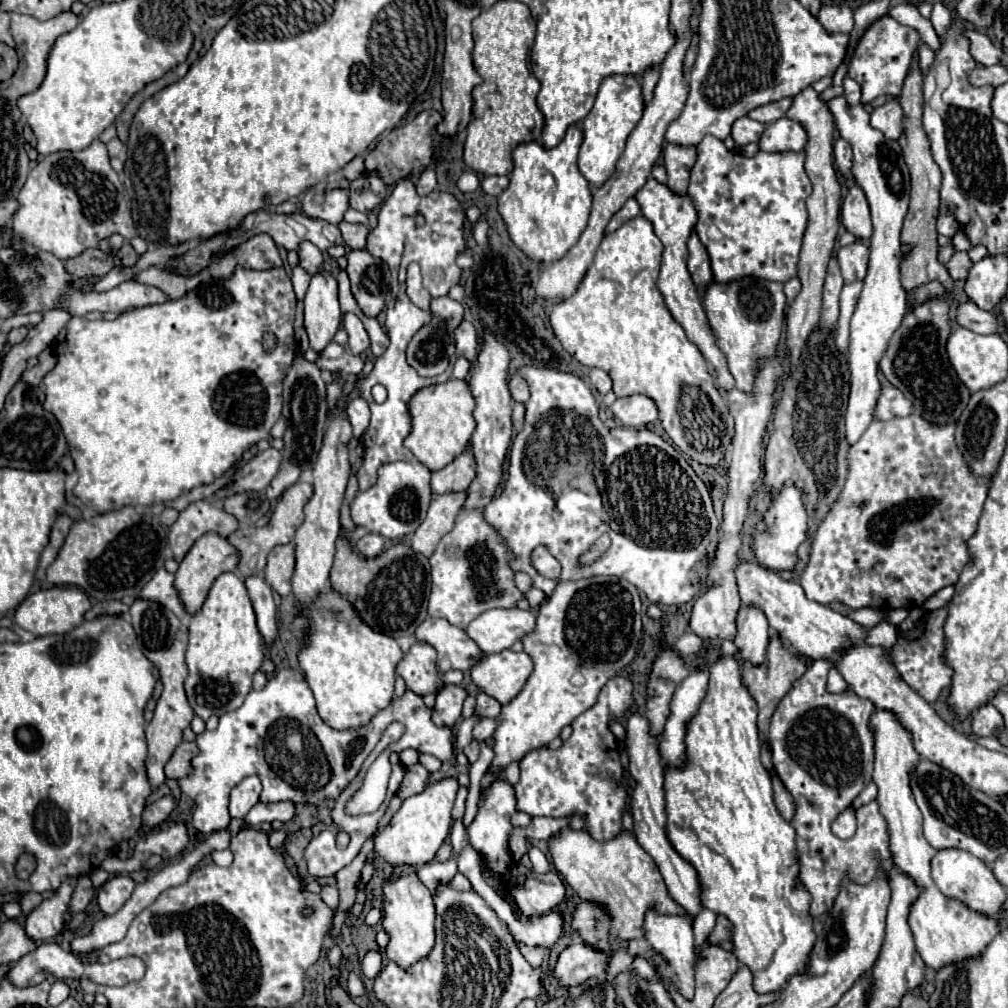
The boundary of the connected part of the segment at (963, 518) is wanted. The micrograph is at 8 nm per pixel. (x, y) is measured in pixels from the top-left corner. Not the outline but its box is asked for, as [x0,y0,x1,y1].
[799,413,991,609]

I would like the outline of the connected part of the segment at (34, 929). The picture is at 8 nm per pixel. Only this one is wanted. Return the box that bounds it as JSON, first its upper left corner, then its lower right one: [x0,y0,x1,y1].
[25,879,77,943]

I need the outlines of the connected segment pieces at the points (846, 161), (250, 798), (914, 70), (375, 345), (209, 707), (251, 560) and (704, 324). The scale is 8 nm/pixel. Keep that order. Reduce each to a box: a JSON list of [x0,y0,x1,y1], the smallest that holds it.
[[835,137,853,177],[229,775,261,819],[897,53,953,291],[363,317,389,357],[185,573,265,719],[229,483,313,577],[635,179,735,391]]

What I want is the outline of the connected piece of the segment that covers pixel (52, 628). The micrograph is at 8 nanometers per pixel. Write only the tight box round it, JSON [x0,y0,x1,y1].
[15,587,91,637]

